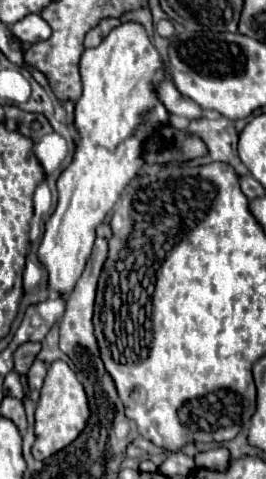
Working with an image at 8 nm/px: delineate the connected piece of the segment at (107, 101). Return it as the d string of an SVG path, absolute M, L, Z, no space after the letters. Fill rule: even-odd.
M127 21L115 27L97 47L85 49L81 57L81 83L83 95L75 105L75 127L79 131L79 145L71 165L57 179L57 207L45 225L45 235L39 247L39 261L47 267L49 285L67 297L79 279L87 257L95 243L95 227L115 207L127 183L143 167L143 145L161 125L171 125L165 105L157 97L157 89L165 79L161 53L149 41L145 27L137 21Z

